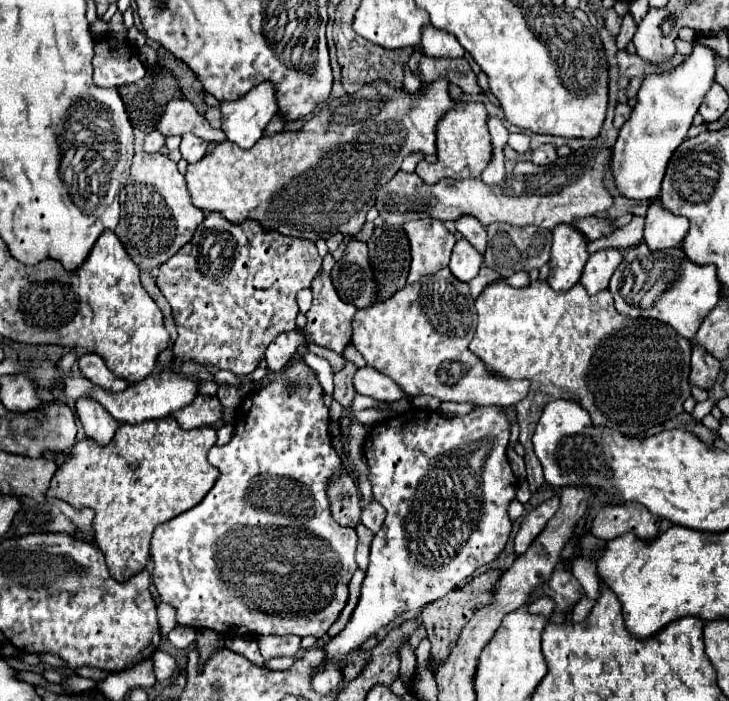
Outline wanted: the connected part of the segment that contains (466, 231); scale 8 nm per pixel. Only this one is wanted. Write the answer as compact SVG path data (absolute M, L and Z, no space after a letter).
M472 216L458 218L456 228L464 240L468 240L480 254L484 254L484 250L486 250L486 228L476 218L472 218Z

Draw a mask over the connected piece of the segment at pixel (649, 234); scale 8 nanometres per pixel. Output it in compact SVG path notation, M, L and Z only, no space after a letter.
M656 200L648 208L646 226L644 226L644 242L652 252L680 246L686 232L688 232L688 218L670 214L668 210L662 208L660 200Z

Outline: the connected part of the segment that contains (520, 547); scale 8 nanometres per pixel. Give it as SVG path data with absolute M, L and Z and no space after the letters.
M552 496L550 500L544 500L540 506L536 506L520 524L520 530L514 538L514 550L516 554L522 554L524 550L528 550L528 546L532 544L532 540L544 530L546 522L554 516L554 512L558 510L558 498Z

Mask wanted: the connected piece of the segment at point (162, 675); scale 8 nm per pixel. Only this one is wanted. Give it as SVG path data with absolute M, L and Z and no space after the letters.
M156 652L154 654L154 672L156 672L156 678L162 682L162 680L168 680L172 674L178 672L178 664L176 664L176 658L168 652Z

